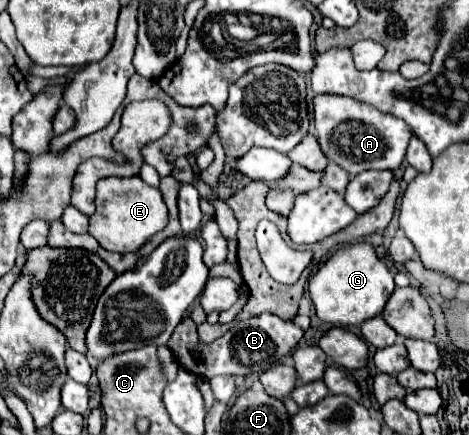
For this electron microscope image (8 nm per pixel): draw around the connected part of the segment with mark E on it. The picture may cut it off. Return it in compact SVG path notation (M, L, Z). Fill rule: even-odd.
M110 176L98 182L96 192L96 212L90 216L90 234L108 252L136 252L140 250L156 232L164 230L168 224L168 210L158 188L148 186L140 176L118 178Z

